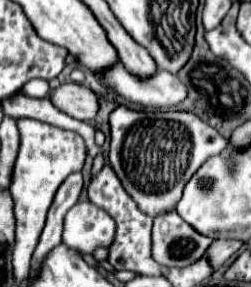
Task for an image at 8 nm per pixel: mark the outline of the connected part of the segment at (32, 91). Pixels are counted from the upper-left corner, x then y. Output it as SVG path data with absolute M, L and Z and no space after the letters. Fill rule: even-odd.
M32 79L31 81L27 82L22 88L23 94L33 98L47 97L49 91L49 83L45 79Z

